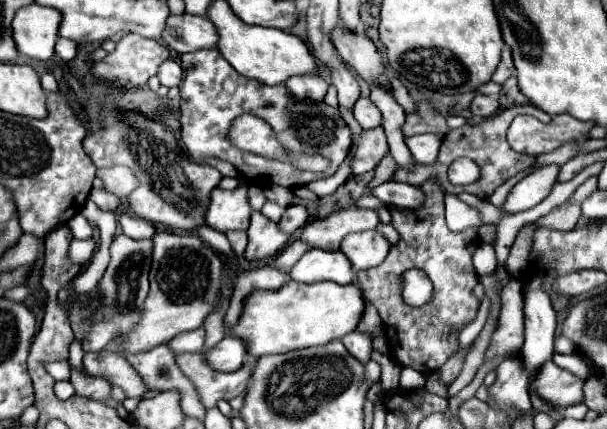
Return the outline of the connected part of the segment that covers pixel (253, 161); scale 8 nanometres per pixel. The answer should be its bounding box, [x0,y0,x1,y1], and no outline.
[180,49,352,187]

